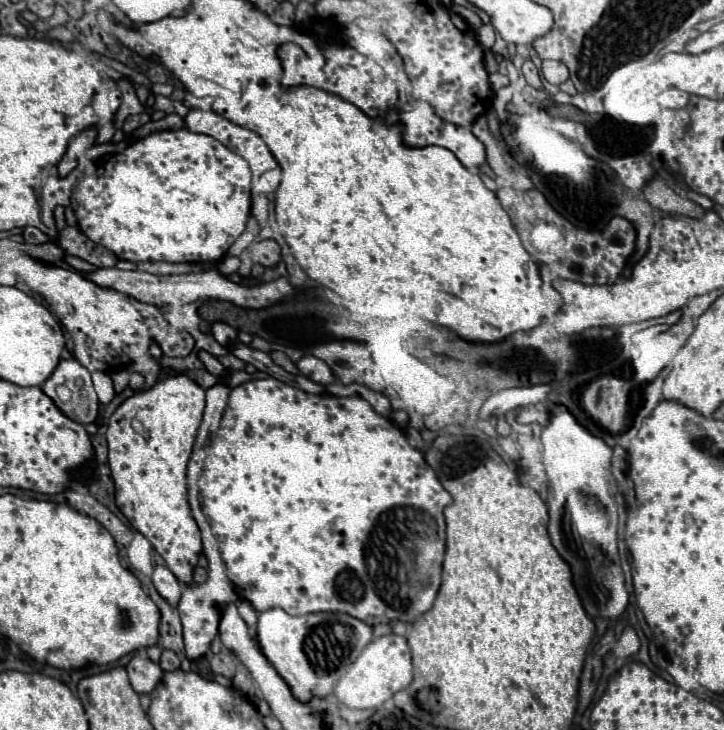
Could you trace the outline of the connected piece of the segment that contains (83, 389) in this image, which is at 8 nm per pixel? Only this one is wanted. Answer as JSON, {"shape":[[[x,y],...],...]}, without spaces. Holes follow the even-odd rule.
{"shape":[[[62,359],[56,371],[42,385],[42,391],[56,403],[56,407],[80,425],[90,425],[98,419],[98,397],[90,373],[76,359]],[[66,385],[72,391],[68,403],[60,403],[56,387]]]}

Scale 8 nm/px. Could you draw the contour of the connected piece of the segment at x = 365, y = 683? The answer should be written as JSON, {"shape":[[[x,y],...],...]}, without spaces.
{"shape":[[[384,635],[372,639],[358,659],[352,663],[348,673],[336,683],[334,695],[338,701],[350,709],[376,709],[384,701],[392,699],[394,693],[406,689],[412,683],[412,655],[404,637],[400,635]]]}

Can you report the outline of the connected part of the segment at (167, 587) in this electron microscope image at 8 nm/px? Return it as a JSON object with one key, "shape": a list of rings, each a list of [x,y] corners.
{"shape":[[[158,565],[154,569],[154,575],[152,575],[152,583],[154,587],[160,591],[160,595],[172,603],[172,605],[178,605],[178,599],[180,599],[180,583],[178,579],[172,575],[172,571],[164,565]]]}

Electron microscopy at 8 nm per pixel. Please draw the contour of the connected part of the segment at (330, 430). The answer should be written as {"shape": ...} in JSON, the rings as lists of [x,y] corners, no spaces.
{"shape":[[[274,377],[258,379],[234,387],[230,391],[228,411],[222,417],[220,429],[210,445],[210,455],[204,463],[204,473],[198,479],[200,503],[210,519],[212,531],[218,537],[218,547],[226,563],[226,575],[240,589],[240,597],[246,599],[258,613],[280,607],[290,615],[308,615],[308,613],[348,613],[368,625],[374,625],[374,619],[380,621],[404,621],[412,623],[416,617],[432,609],[432,603],[440,589],[442,557],[446,549],[446,523],[444,509],[452,503],[450,493],[442,487],[432,467],[426,463],[424,455],[410,447],[402,429],[394,427],[390,419],[374,413],[374,409],[360,397],[332,397],[326,393],[310,395]]]}

